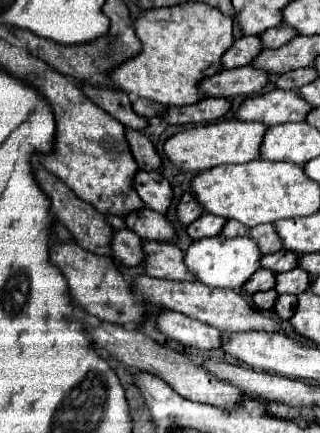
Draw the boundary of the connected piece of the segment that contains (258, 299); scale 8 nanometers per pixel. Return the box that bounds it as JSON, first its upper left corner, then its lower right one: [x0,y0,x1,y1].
[253,289,277,311]

